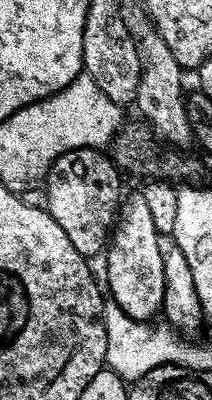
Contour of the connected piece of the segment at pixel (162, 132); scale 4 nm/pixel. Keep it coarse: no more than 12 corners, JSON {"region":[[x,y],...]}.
{"region":[[151,24],[143,61],[135,108],[161,142],[188,147],[182,70]]}

